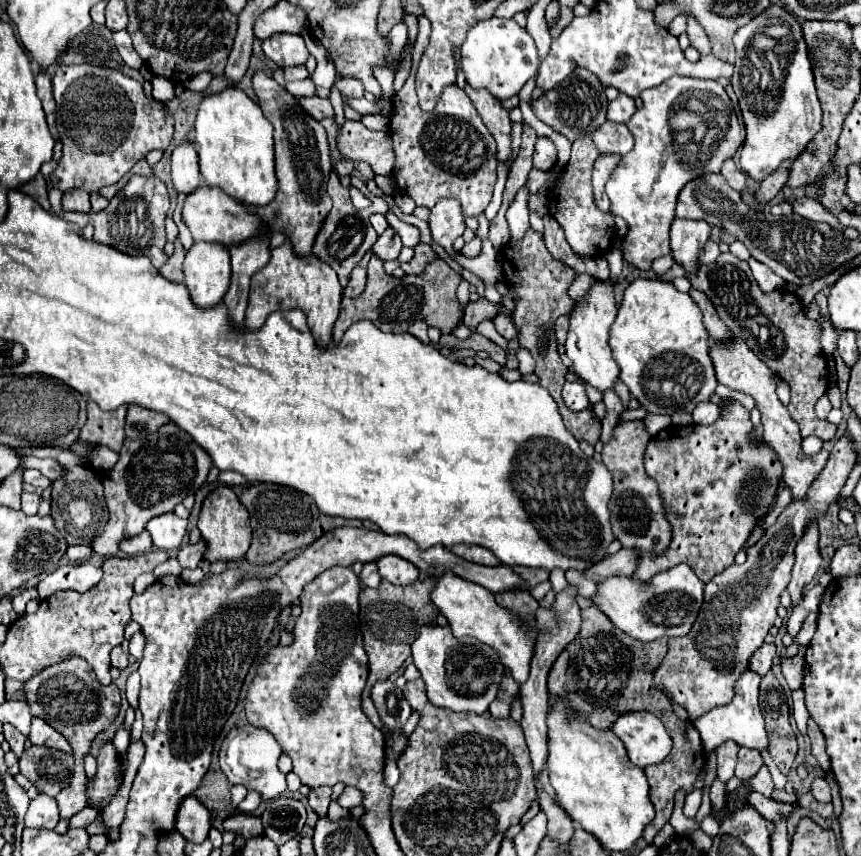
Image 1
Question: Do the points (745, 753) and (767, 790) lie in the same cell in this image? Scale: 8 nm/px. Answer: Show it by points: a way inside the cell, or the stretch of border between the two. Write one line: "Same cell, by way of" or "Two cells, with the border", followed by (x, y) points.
Two cells, with the border (746, 786), (748, 782), (752, 778), (754, 778), (756, 774), (758, 774), (760, 768), (764, 764)

